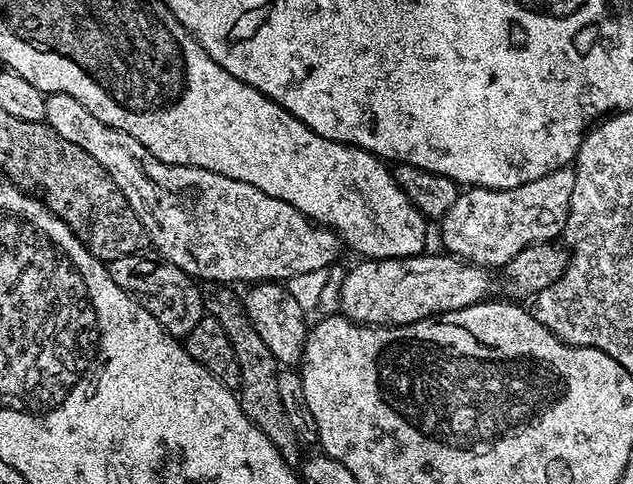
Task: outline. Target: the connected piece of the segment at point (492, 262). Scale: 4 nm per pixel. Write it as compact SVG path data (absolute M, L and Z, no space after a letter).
M564 168L541 176L541 180L529 180L529 184L521 184L521 188L486 190L476 186L464 189L457 204L453 204L438 223L443 237L442 249L475 266L501 268L513 260L517 252L562 235L571 211L574 183L574 169Z

